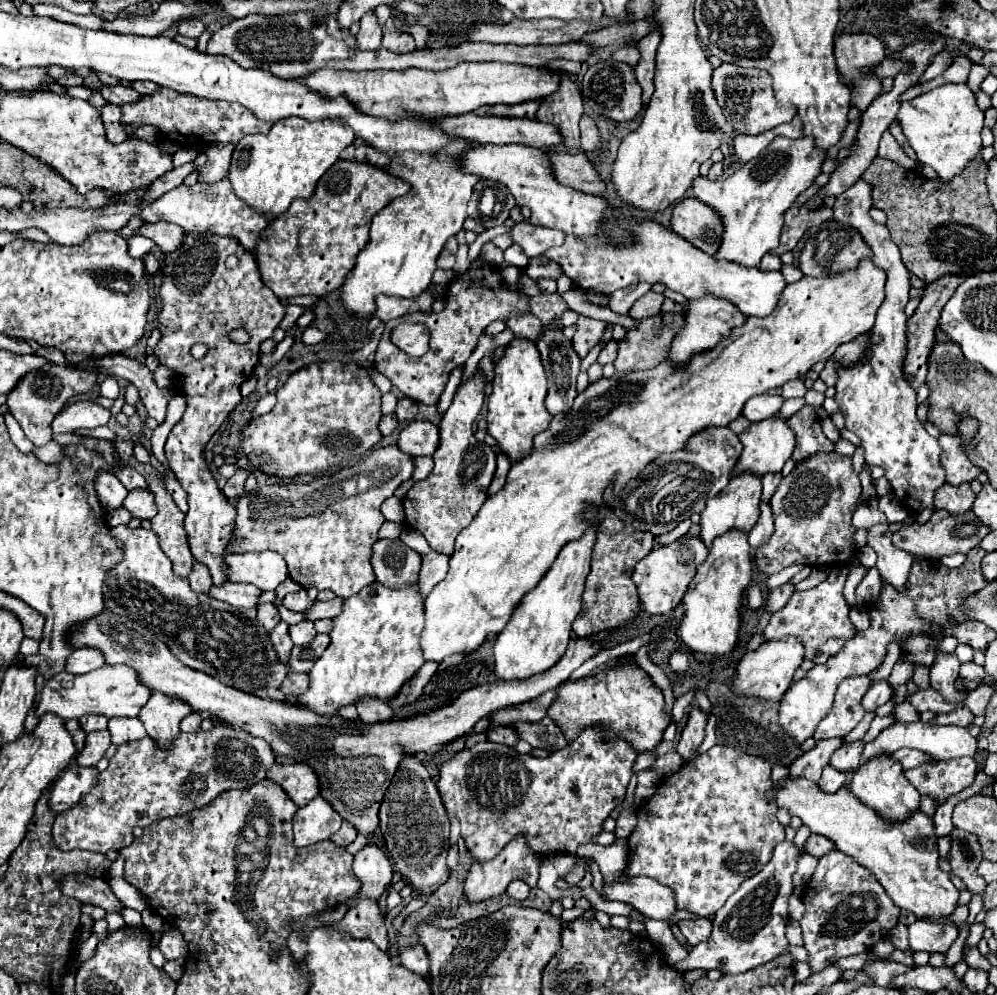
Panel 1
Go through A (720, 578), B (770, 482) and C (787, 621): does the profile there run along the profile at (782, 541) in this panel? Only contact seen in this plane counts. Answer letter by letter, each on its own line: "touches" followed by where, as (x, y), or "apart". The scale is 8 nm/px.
A: touches (751, 558)
B: touches (776, 488)
C: touches (838, 567)

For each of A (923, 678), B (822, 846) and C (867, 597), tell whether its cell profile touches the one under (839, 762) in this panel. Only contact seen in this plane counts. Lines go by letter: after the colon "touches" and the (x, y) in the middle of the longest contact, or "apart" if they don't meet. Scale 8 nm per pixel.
A: apart
B: apart
C: apart

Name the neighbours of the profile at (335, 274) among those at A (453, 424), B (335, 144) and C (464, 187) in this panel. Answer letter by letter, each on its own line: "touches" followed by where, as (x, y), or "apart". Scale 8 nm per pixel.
A: apart
B: touches (311, 195)
C: touches (374, 216)

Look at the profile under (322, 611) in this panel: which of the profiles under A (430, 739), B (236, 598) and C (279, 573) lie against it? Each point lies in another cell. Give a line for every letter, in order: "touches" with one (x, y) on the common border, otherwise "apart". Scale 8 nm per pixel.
A: apart
B: apart
C: apart

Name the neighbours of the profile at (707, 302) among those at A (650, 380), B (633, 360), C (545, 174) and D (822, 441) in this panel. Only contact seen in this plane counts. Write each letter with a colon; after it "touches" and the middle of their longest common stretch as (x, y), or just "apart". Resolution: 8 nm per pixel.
A: touches (705, 351)
B: touches (675, 335)
C: touches (724, 299)
D: apart

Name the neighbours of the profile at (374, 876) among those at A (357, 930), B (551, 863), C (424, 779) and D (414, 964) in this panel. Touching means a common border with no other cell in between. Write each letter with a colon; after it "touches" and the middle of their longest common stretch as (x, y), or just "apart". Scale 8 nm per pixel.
A: touches (362, 899)
B: apart
C: touches (388, 855)
D: apart

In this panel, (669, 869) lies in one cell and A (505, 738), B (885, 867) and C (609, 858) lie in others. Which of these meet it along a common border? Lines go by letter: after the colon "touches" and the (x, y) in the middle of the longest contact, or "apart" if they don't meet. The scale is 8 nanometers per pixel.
A: apart
B: touches (769, 799)
C: touches (627, 855)

